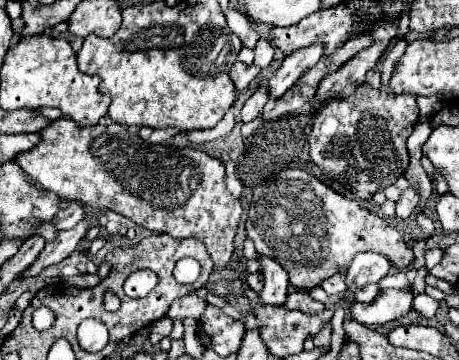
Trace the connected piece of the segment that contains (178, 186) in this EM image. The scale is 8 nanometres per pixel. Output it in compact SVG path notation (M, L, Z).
M61 117L57 121L53 121L51 125L47 125L45 129L41 129L41 143L31 149L31 153L23 153L23 155L17 155L17 165L29 175L33 177L35 181L39 181L47 191L53 191L57 193L61 199L75 199L75 201L81 201L85 205L91 205L91 207L97 207L97 209L111 209L111 211L117 211L119 215L131 219L135 225L139 227L145 227L149 231L157 231L157 233L167 233L171 237L197 237L205 243L211 259L215 261L215 269L221 269L225 267L225 261L231 259L231 253L233 253L233 237L237 233L237 225L239 225L239 219L241 219L241 203L239 199L235 199L227 189L225 189L225 167L221 161L209 157L207 153L203 151L197 151L197 149L175 149L175 147L163 147L163 145L153 145L153 143L143 143L137 135L129 133L125 127L117 125L117 123L111 123L111 125L93 125L93 127L87 127L87 129L79 129L69 117Z

